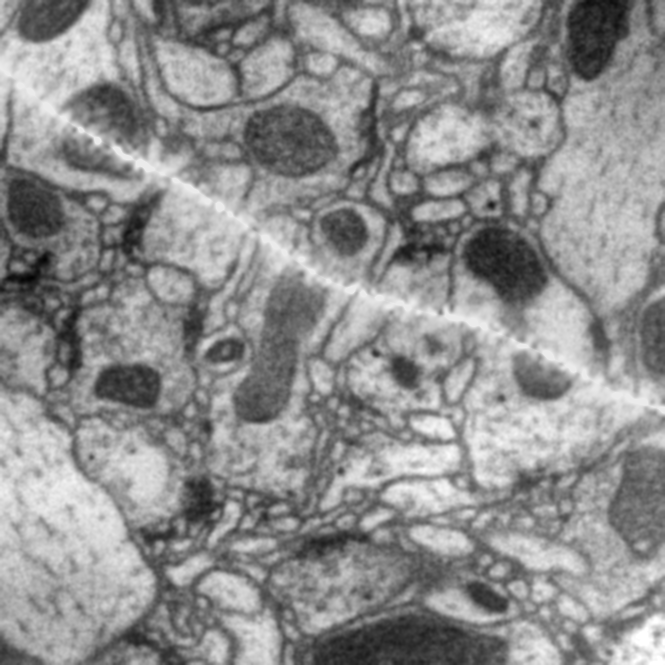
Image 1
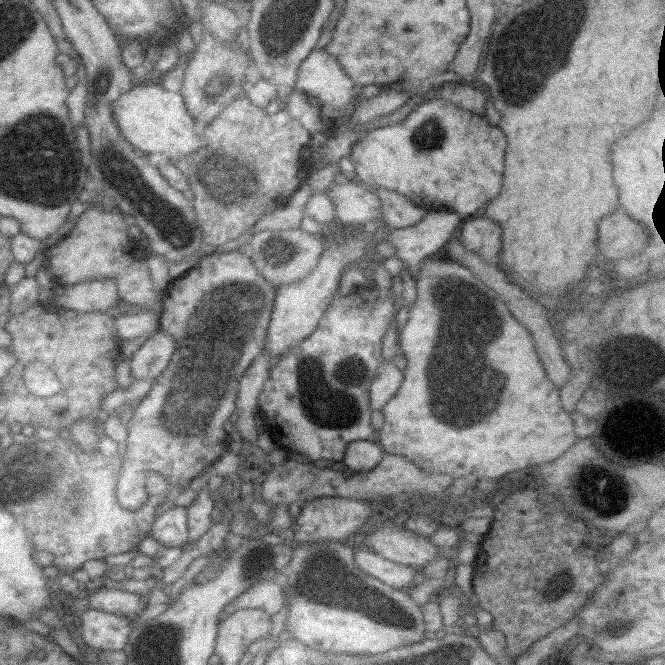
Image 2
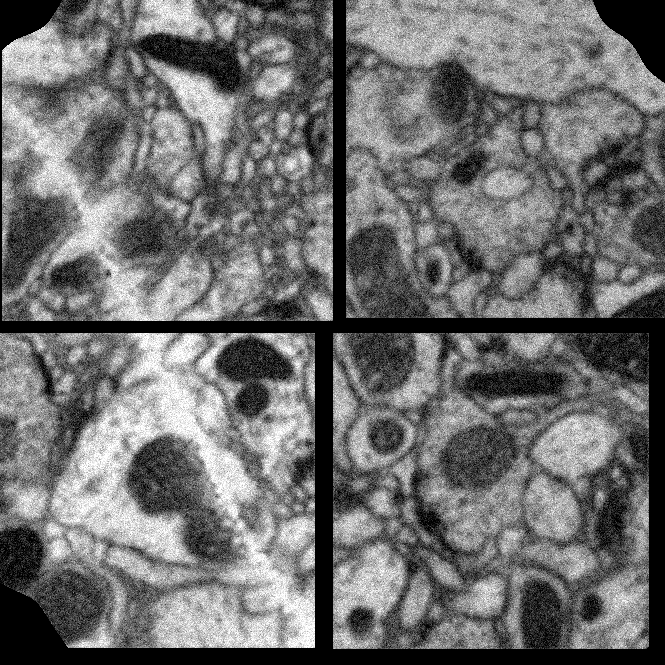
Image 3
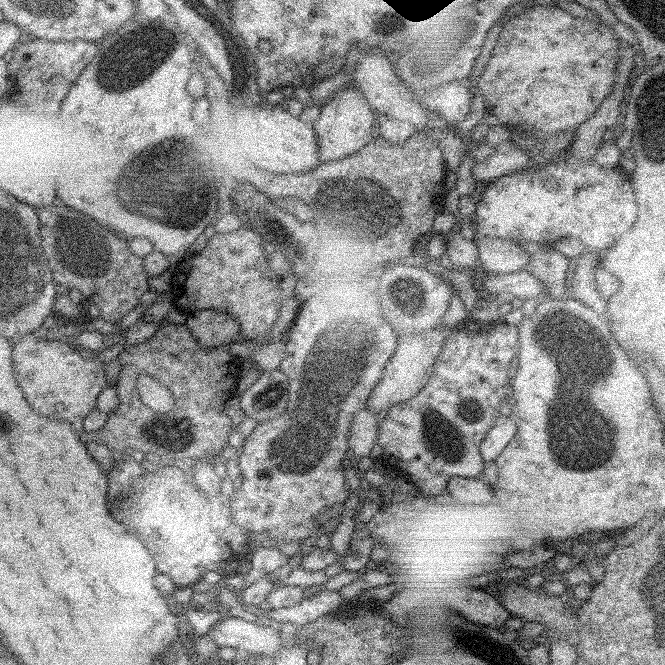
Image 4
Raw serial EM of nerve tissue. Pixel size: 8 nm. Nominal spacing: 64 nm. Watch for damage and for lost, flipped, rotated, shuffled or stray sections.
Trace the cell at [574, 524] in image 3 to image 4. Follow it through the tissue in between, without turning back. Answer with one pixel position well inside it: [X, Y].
[347, 124]

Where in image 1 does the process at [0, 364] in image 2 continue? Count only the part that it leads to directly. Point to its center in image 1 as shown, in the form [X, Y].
[17, 345]

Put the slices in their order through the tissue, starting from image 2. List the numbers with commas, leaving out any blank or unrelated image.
2, 3, 4, 1

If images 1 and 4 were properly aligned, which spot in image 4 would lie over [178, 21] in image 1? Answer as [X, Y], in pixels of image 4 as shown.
[253, 81]

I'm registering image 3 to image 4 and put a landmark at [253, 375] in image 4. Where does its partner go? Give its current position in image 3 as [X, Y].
[457, 268]

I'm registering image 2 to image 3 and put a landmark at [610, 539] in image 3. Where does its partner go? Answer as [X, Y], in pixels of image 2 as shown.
[188, 26]

